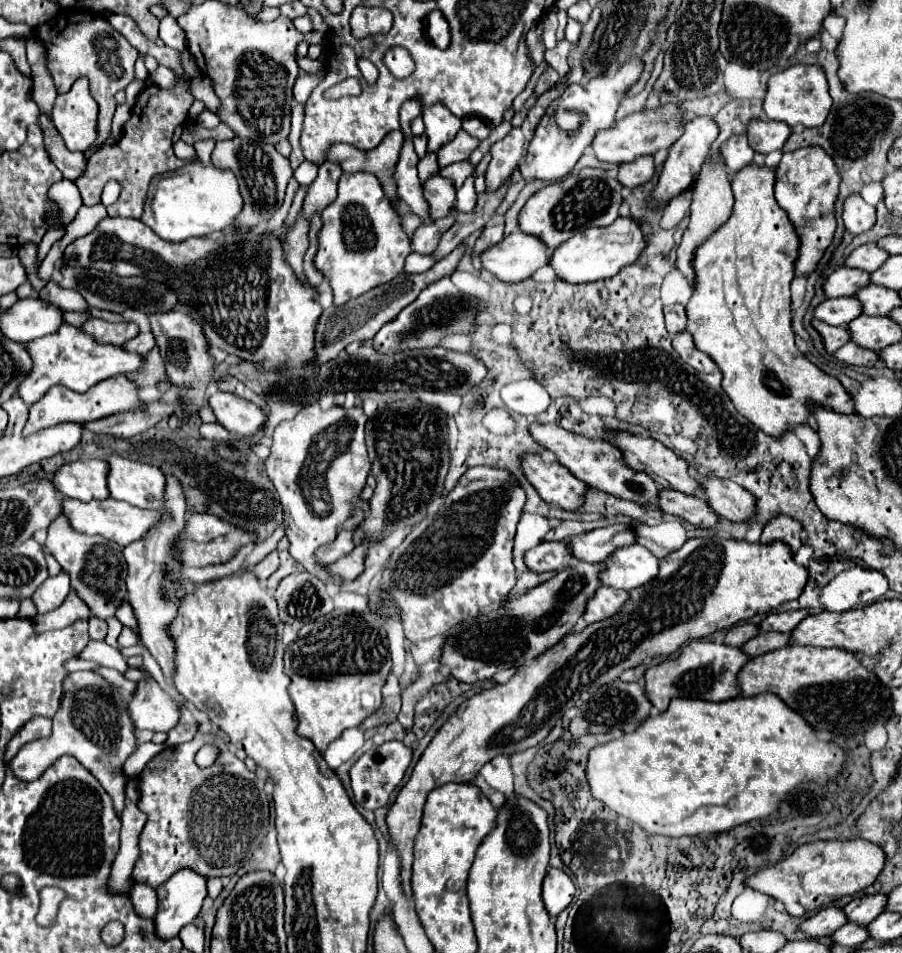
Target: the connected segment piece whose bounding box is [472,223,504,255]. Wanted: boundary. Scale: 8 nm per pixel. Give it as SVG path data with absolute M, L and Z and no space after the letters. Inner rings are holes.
M498 223L498 225L488 225L482 229L482 235L478 237L476 245L474 245L474 253L472 255L480 255L484 249L496 245L498 241L502 241L504 237L504 223Z

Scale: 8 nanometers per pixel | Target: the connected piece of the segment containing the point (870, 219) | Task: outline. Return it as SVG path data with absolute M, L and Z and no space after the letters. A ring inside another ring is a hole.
M850 195L844 201L842 219L844 219L844 225L850 233L860 235L876 225L876 209L868 203L864 203L864 199L860 195Z

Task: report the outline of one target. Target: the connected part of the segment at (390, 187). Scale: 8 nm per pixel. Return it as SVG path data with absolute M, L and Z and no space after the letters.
M402 131L388 133L376 151L360 151L346 143L334 143L328 147L328 161L336 161L342 165L346 173L368 171L376 175L384 187L384 193L394 199L396 197L396 183L392 179L394 165L398 161L398 153L402 147Z

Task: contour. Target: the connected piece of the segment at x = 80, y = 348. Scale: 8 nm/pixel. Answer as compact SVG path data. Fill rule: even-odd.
M64 323L64 327L56 331L56 335L46 335L42 339L26 343L26 351L32 355L32 371L18 387L18 397L24 399L26 405L36 403L52 385L64 385L72 391L82 393L102 379L120 373L130 373L142 367L140 355L126 353L122 347L116 345L100 345L90 335L82 333L78 327L72 327L68 323Z

